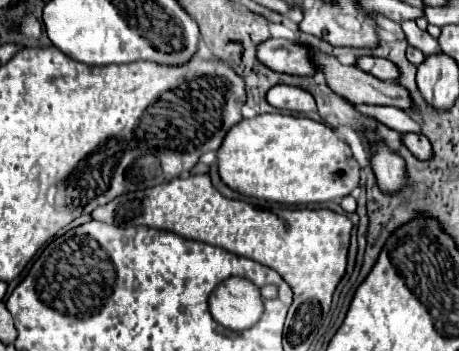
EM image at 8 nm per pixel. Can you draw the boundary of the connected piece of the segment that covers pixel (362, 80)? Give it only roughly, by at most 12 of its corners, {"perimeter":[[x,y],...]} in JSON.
{"perimeter":[[324,55],[328,87],[356,105],[412,111],[408,89]]}

